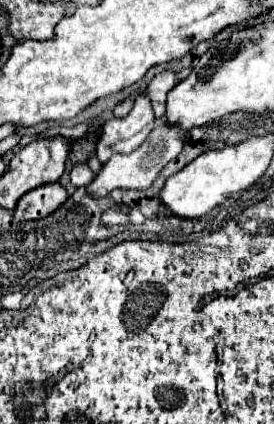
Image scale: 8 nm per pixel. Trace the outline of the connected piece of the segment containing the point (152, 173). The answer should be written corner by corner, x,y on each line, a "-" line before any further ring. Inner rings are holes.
158,122
156,128
148,134
146,142
140,144
140,148
136,148
130,154
116,154
114,158
110,158
110,162
106,162
100,172
96,174
96,178
86,186
88,194
96,194
100,192
112,192
114,188
122,188
122,190
146,190
158,176
158,172
170,162
174,160
184,144
184,132
178,130
176,126
166,126
164,122

